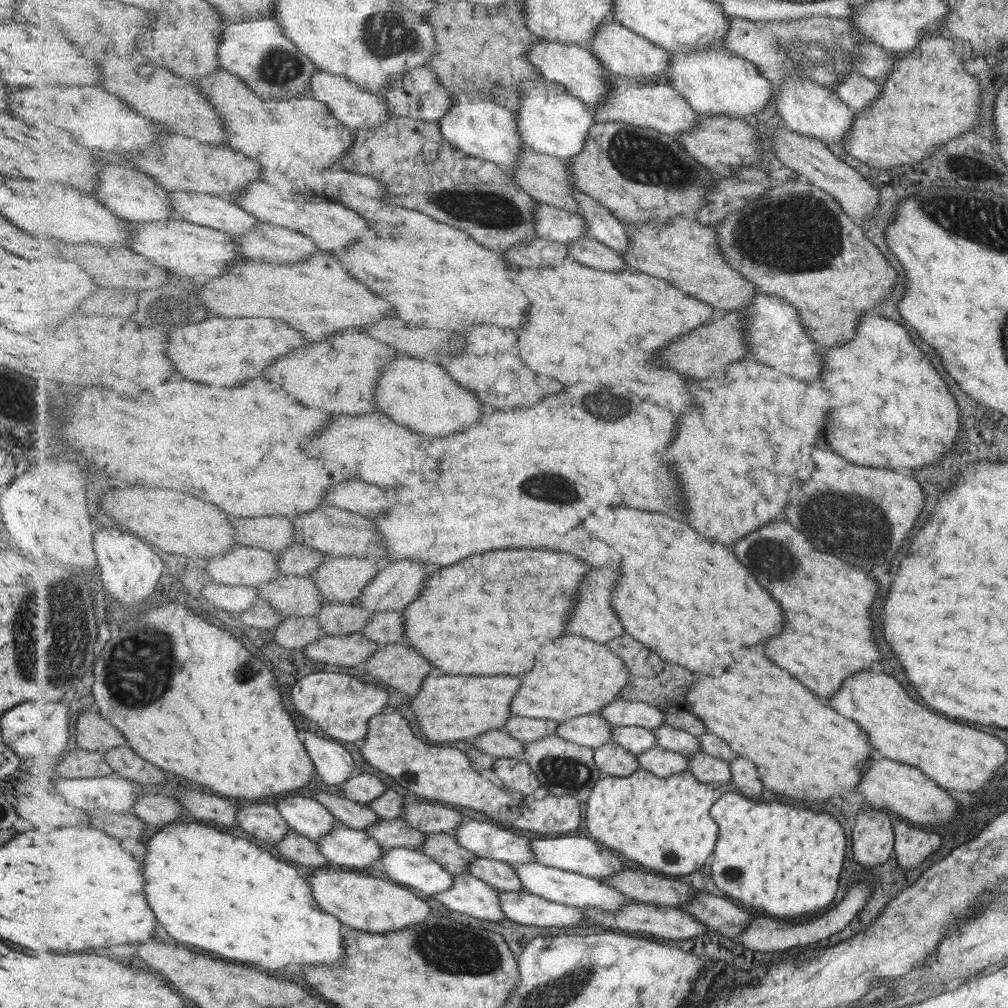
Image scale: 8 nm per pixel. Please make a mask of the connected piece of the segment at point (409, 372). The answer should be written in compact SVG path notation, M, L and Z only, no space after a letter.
M403 354L401 358L393 358L383 369L376 388L379 410L387 412L401 424L407 422L409 428L417 428L417 432L431 436L449 436L461 432L461 428L465 432L471 430L488 409L476 392L455 382L448 370L434 359L407 357Z

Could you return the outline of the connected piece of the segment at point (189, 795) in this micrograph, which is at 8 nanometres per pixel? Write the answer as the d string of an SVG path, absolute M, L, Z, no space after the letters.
M180 785L174 796L197 821L219 825L222 829L238 825L239 808L230 798Z

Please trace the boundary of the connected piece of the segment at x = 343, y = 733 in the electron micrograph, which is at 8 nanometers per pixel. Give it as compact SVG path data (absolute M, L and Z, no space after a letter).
M327 669L307 675L293 690L293 704L297 710L315 720L326 734L339 742L360 744L368 736L370 720L381 714L389 702L389 692L378 685L361 682L342 669Z

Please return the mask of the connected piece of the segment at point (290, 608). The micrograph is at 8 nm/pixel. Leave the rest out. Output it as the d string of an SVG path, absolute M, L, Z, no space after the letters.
M280 575L268 584L255 586L258 598L269 601L285 617L315 617L326 601L316 580L308 575Z

